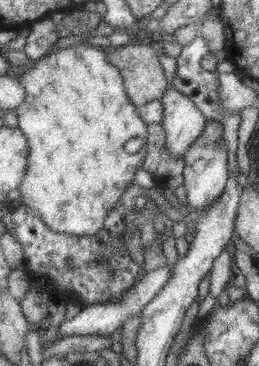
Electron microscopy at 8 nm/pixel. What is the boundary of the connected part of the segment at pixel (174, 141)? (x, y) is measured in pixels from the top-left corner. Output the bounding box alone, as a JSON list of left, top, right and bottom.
[161,87,207,158]

